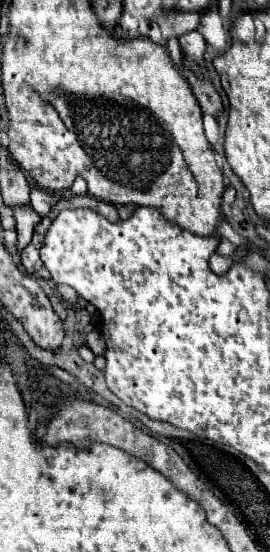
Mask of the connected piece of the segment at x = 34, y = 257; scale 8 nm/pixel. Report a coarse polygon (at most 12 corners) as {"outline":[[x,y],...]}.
{"outline":[[53,217],[41,219],[31,243],[21,253],[21,263],[31,277],[49,277],[39,249]]}

